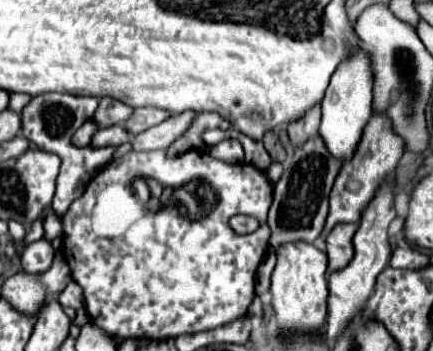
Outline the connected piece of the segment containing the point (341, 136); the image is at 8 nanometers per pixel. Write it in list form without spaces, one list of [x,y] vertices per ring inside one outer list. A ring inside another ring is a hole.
[[[357,51],[349,61],[341,63],[339,69],[333,73],[321,103],[323,117],[321,117],[319,135],[325,147],[329,149],[329,153],[341,163],[349,161],[349,157],[353,157],[353,153],[357,151],[357,141],[361,141],[361,133],[369,123],[373,111],[371,101],[373,101],[373,75],[369,69],[369,59],[365,57],[365,53]]]

